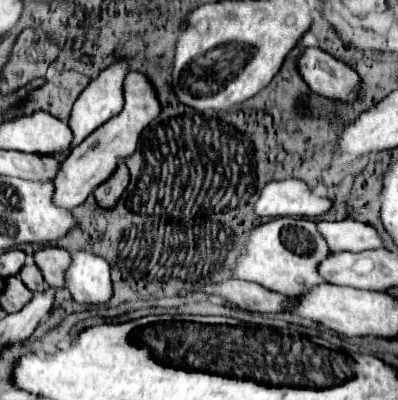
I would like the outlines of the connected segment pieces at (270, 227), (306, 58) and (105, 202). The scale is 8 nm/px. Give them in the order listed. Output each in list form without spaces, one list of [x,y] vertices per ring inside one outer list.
[[[294,216],[274,218],[268,224],[262,224],[252,230],[252,236],[246,242],[246,250],[240,256],[232,278],[260,282],[264,288],[276,290],[282,294],[292,294],[292,296],[302,294],[304,296],[314,286],[326,282],[318,274],[318,266],[330,254],[332,252],[324,236],[318,232],[316,222],[308,218],[294,218]]]
[[[302,48],[298,68],[306,84],[320,96],[342,104],[358,100],[360,78],[320,48]]]
[[[120,162],[120,166],[116,168],[116,174],[112,174],[112,178],[108,178],[108,182],[104,186],[96,188],[94,196],[96,196],[98,206],[102,206],[106,210],[112,210],[116,206],[116,202],[120,200],[120,196],[124,194],[128,182],[130,182],[128,168],[126,168],[124,162]]]

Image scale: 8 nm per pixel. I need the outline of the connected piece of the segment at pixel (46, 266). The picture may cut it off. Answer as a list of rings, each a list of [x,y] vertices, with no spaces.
[[[44,248],[44,250],[34,254],[34,262],[40,266],[48,286],[64,288],[66,270],[72,264],[70,254],[66,250],[62,250],[62,248]]]

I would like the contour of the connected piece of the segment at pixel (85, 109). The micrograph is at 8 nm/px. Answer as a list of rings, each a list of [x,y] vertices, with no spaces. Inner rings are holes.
[[[118,58],[116,62],[112,62],[108,68],[104,68],[88,86],[86,90],[80,94],[80,98],[76,100],[68,126],[74,132],[76,142],[72,142],[72,148],[78,146],[88,134],[92,134],[98,126],[102,126],[104,122],[108,122],[110,118],[114,118],[116,114],[120,114],[122,106],[124,106],[124,78],[128,74],[128,60],[126,58]]]

